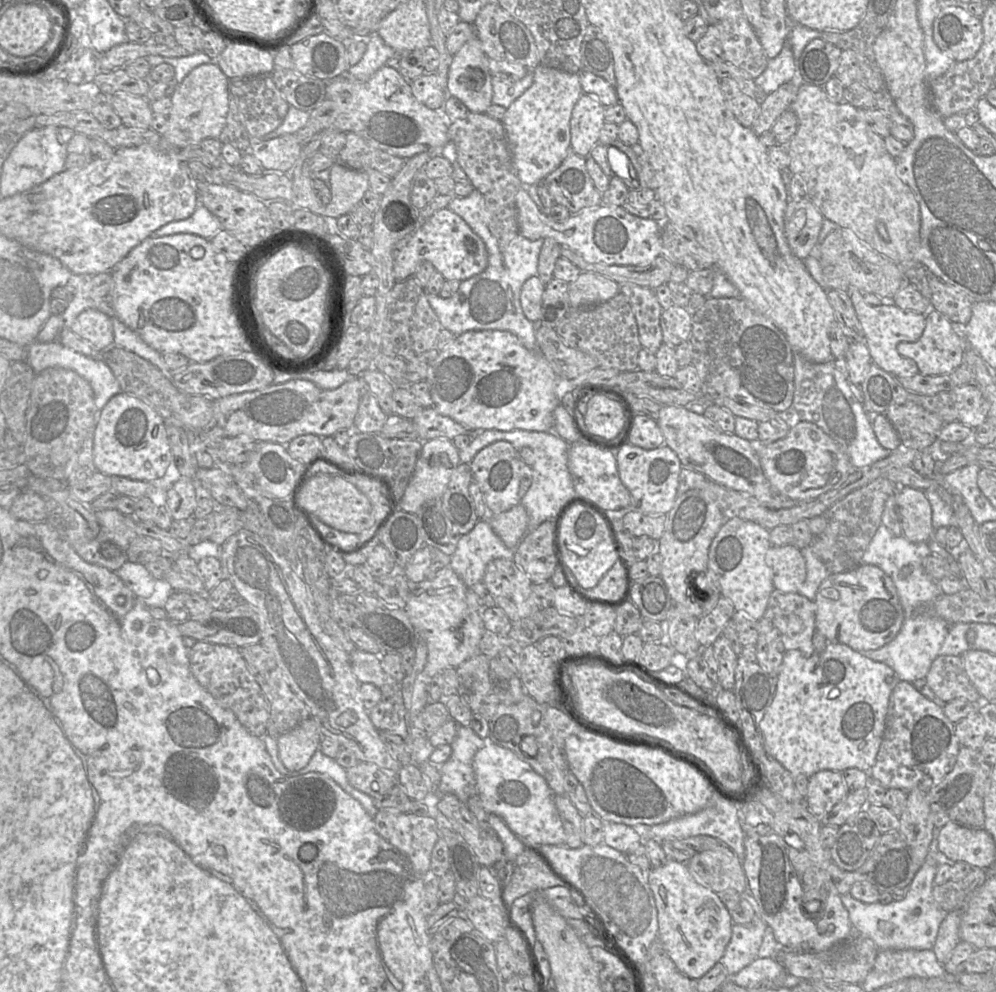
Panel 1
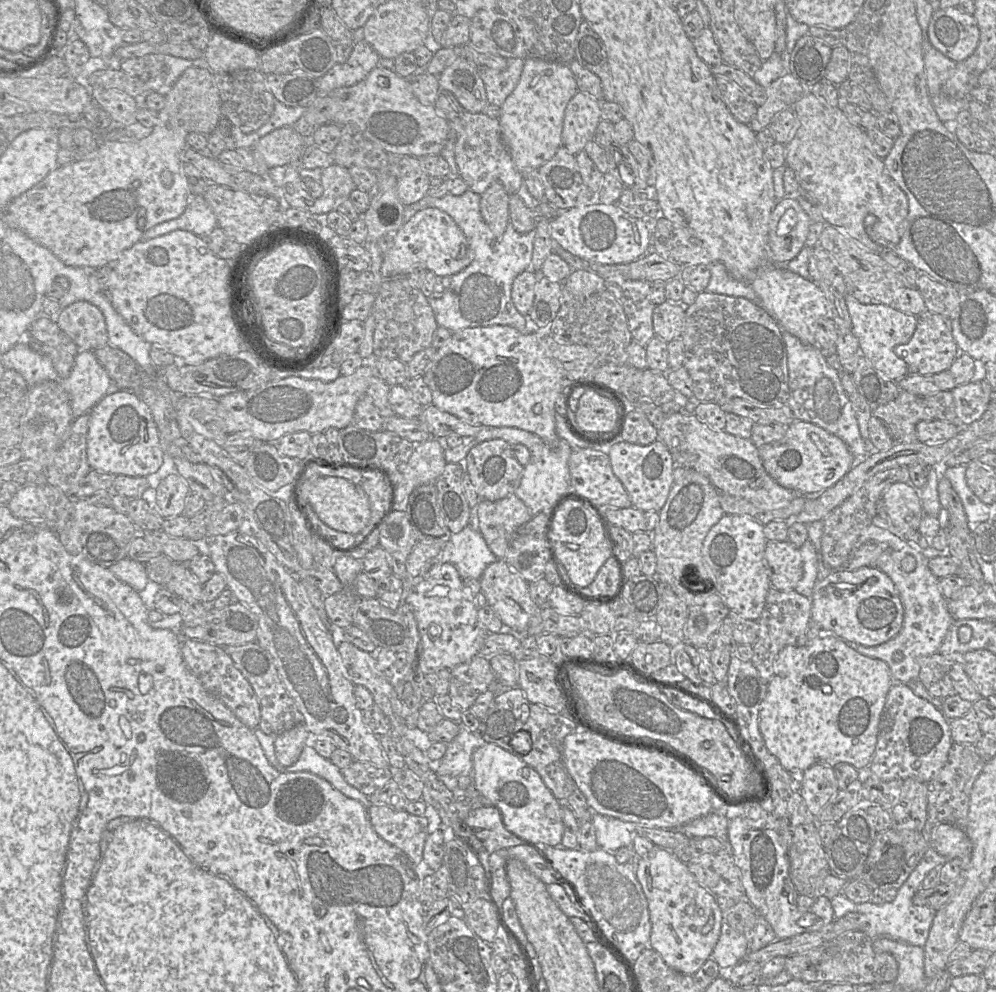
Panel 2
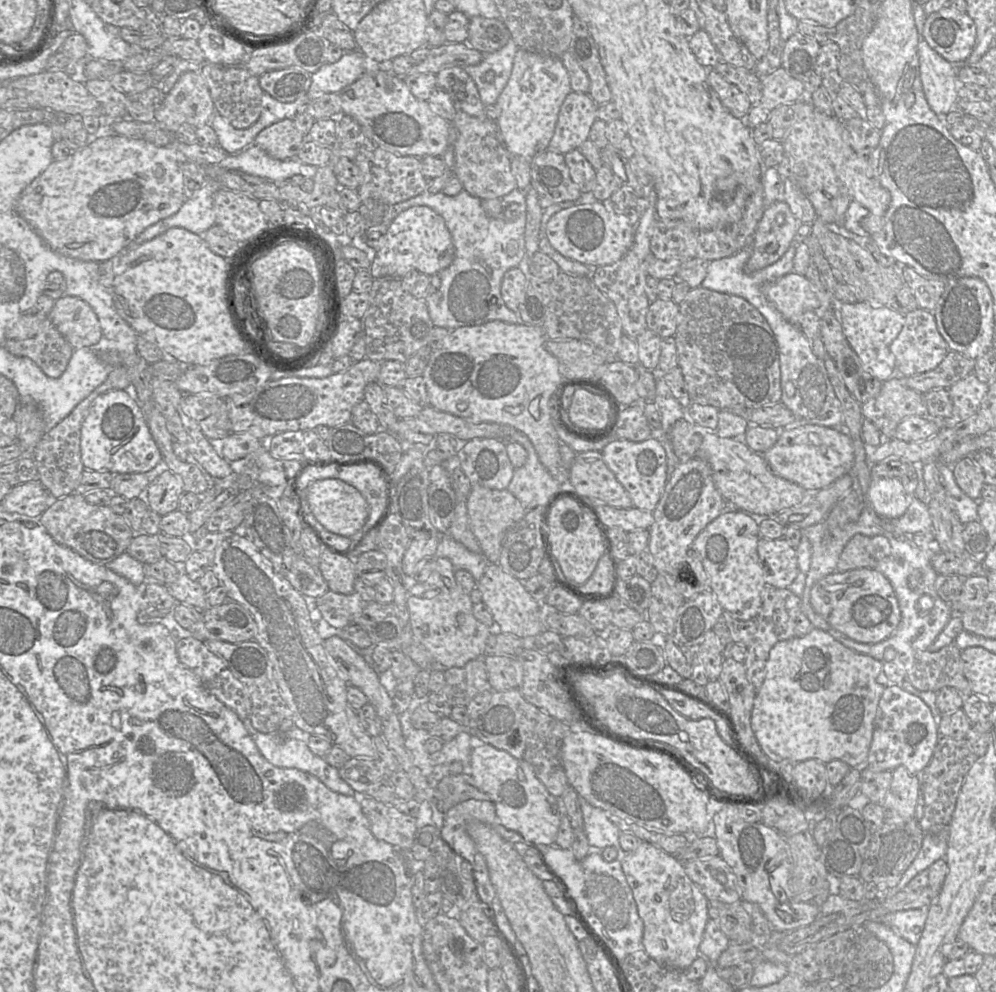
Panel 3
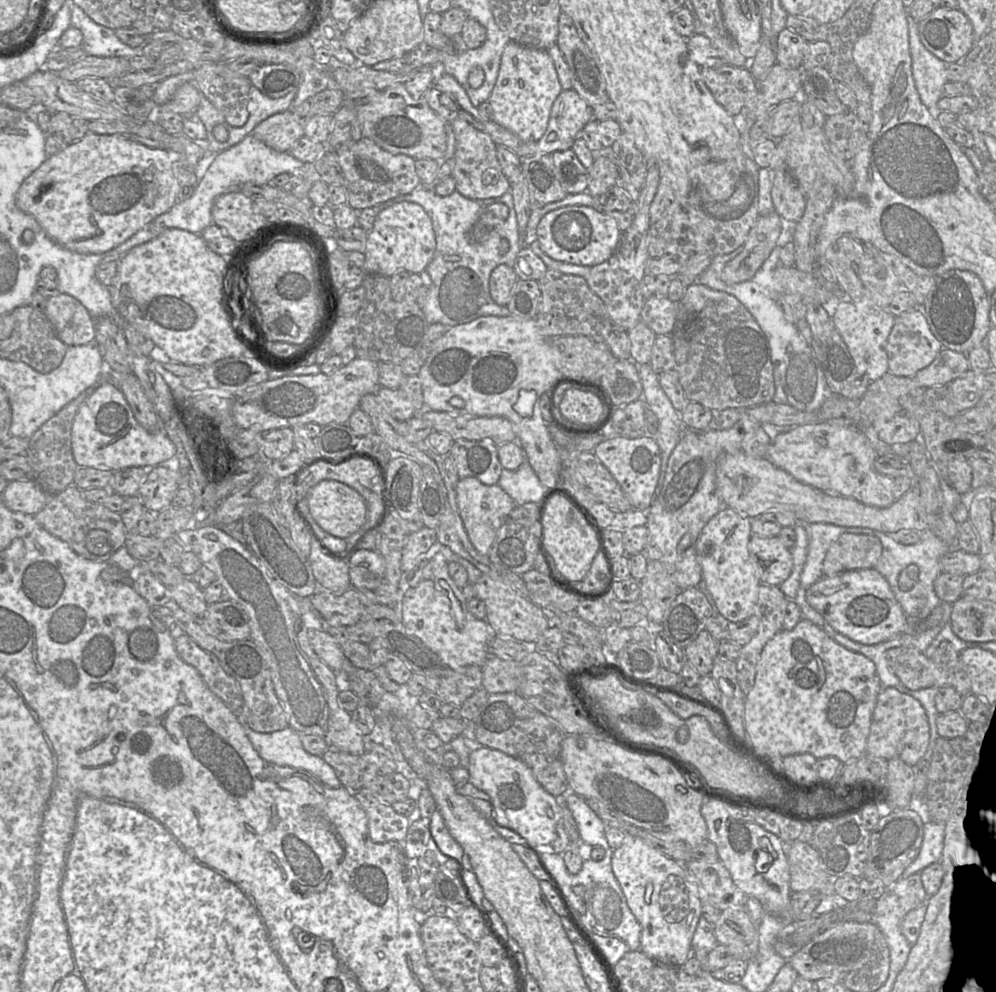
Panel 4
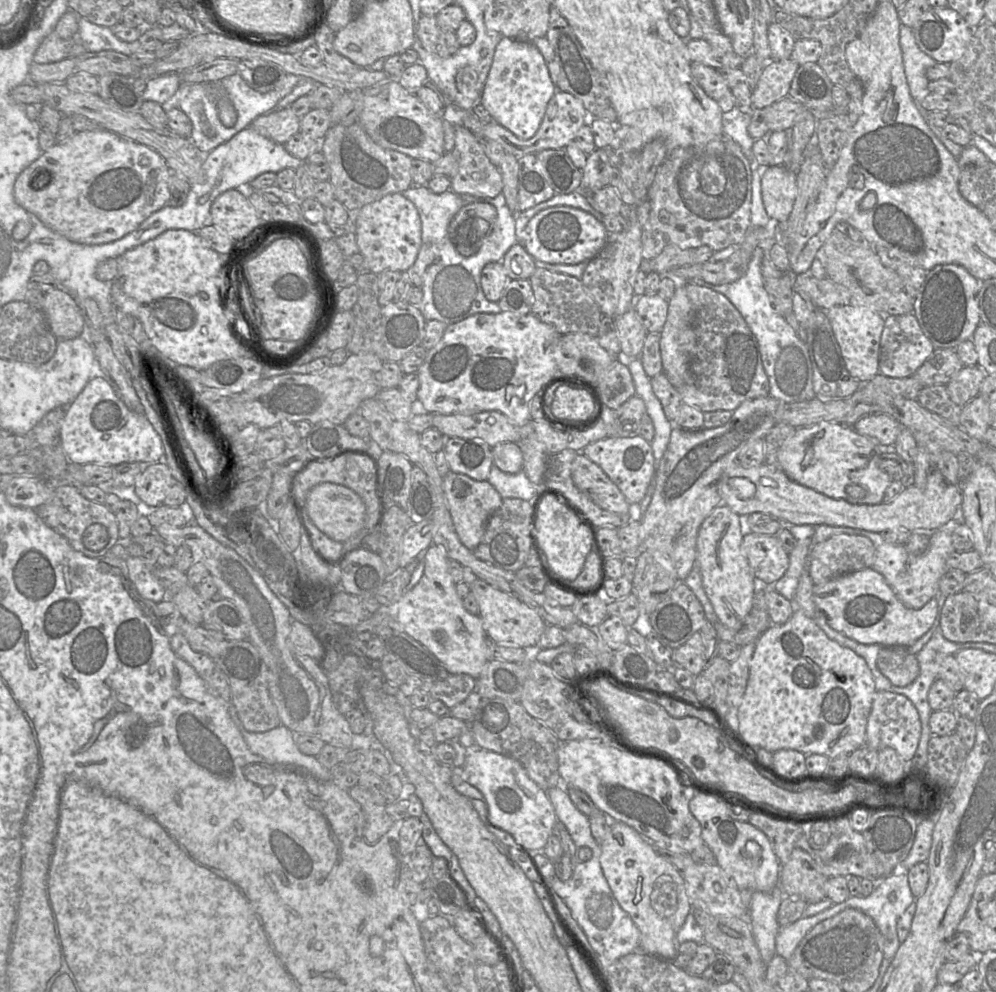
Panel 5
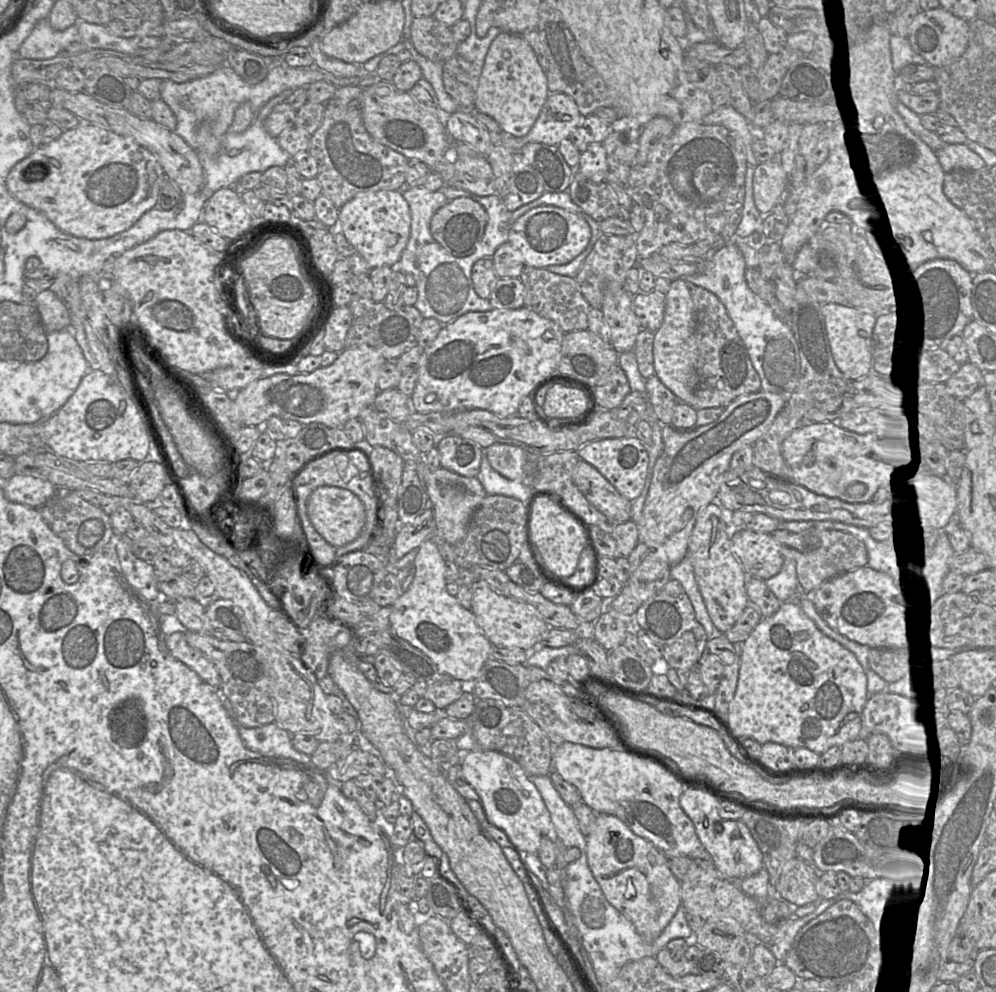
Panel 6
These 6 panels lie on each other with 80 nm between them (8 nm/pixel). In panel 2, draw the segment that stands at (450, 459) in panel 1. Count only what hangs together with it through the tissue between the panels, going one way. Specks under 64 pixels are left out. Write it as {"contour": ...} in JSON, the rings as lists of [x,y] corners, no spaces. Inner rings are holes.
{"contour":[[[431,437],[415,444],[402,479],[396,484],[394,510],[405,511],[408,497],[417,486],[437,480],[447,464],[444,450],[444,439]]]}

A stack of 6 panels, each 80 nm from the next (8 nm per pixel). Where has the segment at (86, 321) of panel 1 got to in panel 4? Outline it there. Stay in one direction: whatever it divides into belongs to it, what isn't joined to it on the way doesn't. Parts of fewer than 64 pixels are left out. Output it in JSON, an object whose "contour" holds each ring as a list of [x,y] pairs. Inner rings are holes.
{"contour":[[[61,293],[47,298],[44,311],[57,337],[67,346],[84,345],[95,339],[95,319],[80,301]]]}

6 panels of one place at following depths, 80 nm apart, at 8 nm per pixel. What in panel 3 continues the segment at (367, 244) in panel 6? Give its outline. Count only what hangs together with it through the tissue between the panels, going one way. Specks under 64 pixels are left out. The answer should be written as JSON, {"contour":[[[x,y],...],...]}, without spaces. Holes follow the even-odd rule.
{"contour":[[[412,206],[400,212],[388,225],[380,247],[373,249],[369,272],[373,278],[403,277],[410,270],[439,274],[454,259],[451,234],[442,216],[428,206]]]}

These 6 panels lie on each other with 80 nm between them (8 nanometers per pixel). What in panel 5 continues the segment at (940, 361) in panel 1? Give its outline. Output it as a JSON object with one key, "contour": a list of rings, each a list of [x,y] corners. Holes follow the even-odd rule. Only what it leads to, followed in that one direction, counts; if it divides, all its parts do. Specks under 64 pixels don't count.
{"contour":[[[913,312],[893,316],[886,315],[880,342],[879,374],[892,378],[913,376],[934,350],[934,345],[923,332]]]}

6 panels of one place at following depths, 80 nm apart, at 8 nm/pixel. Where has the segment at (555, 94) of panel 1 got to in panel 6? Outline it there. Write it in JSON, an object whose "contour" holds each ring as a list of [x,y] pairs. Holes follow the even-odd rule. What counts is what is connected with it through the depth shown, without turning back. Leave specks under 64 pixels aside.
{"contour":[[[500,32],[486,54],[474,108],[492,117],[501,131],[524,137],[533,127],[549,94],[547,77],[529,43],[522,35]]]}

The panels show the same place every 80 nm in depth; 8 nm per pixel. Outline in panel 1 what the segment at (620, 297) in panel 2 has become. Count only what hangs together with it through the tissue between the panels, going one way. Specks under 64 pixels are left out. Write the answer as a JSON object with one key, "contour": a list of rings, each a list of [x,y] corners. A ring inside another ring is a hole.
{"contour":[[[620,284],[619,293],[622,293],[631,305],[642,347],[655,354],[663,343],[660,317],[664,309],[654,290],[634,284]]]}

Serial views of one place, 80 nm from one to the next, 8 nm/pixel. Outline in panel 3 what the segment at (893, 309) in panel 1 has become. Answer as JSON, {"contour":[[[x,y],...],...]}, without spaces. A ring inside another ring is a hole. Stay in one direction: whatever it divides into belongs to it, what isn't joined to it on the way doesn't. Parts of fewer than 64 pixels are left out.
{"contour":[[[872,302],[841,303],[838,309],[844,335],[861,360],[863,368],[884,382],[896,374],[896,359],[890,350],[892,342],[901,332],[905,315],[887,305]]]}

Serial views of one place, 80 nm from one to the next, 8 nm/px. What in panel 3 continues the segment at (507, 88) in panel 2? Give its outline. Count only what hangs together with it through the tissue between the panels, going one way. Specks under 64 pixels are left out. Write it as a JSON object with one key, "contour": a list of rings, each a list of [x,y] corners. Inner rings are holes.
{"contour":[[[510,40],[503,48],[483,54],[482,61],[477,65],[463,68],[474,80],[483,104],[494,105],[505,88],[513,67],[518,46]]]}

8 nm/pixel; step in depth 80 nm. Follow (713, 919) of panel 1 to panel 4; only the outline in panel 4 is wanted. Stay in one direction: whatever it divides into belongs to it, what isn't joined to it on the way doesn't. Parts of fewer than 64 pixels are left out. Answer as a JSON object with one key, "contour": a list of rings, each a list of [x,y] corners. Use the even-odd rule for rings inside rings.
{"contour":[[[625,835],[621,846],[612,852],[611,868],[628,907],[641,926],[640,950],[655,961],[681,967],[692,955],[692,939],[702,917],[703,905],[697,886],[689,879],[684,865],[666,857],[641,838]]]}

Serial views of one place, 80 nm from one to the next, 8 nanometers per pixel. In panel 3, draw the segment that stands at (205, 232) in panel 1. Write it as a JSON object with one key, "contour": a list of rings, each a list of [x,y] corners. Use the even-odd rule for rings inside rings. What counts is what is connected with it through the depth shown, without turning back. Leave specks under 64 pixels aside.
{"contour":[[[206,178],[200,189],[196,190],[190,198],[185,199],[181,208],[173,215],[161,219],[147,227],[135,237],[120,253],[131,250],[145,241],[165,232],[172,227],[181,227],[198,235],[216,224],[213,208],[213,196],[221,185],[213,178]]]}

